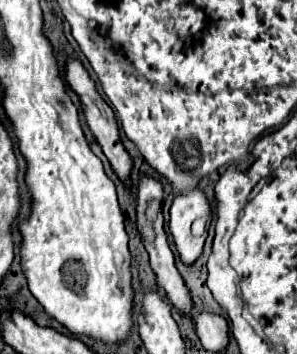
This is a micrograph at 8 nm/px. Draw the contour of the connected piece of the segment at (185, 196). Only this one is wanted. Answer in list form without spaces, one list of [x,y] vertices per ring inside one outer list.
[[[193,188],[193,190],[187,190],[187,192],[175,196],[169,214],[171,214],[169,230],[175,238],[177,252],[179,252],[181,260],[185,264],[193,264],[203,252],[203,244],[205,244],[205,238],[207,238],[207,228],[209,228],[209,222],[211,222],[211,202],[207,200],[207,196],[201,188]]]

